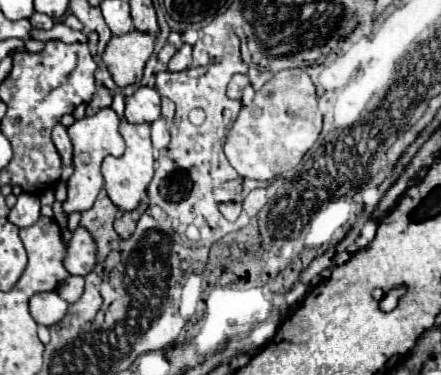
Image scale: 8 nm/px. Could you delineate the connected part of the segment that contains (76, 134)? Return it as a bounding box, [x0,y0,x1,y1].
[62,108,124,212]

